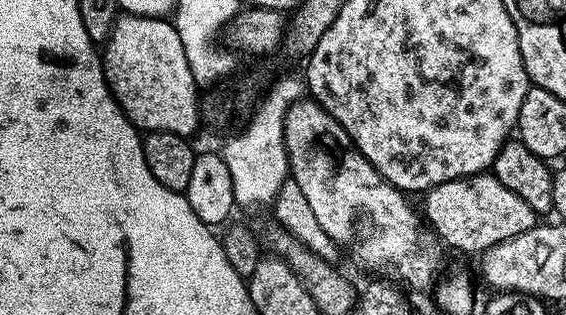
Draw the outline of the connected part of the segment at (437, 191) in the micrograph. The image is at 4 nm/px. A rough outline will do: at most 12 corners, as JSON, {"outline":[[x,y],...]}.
{"outline":[[492,173],[425,192],[448,246],[481,253],[536,225]]}

